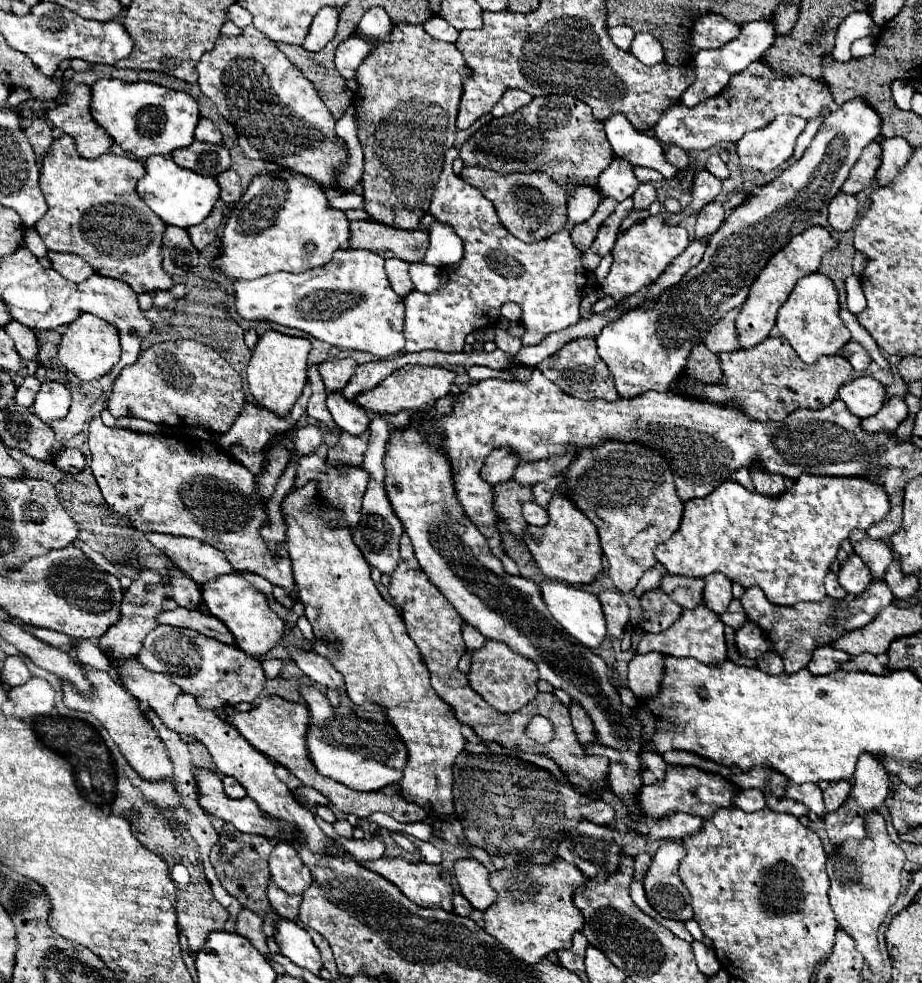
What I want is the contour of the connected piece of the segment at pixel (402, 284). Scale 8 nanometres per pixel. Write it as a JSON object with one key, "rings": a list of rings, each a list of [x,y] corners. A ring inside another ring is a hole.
{"rings":[[[399,258],[385,260],[385,270],[387,270],[387,276],[389,276],[391,288],[401,298],[407,296],[409,292],[413,292],[413,282],[409,278],[409,264],[405,260],[399,260]]]}

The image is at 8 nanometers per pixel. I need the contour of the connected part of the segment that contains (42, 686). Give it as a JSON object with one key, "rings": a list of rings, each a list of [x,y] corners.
{"rings":[[[29,678],[25,684],[9,690],[9,698],[3,704],[3,712],[13,718],[47,716],[53,710],[55,690],[43,678]]]}

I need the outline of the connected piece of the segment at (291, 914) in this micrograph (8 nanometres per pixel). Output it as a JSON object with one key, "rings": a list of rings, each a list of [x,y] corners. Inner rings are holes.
{"rings":[[[269,880],[267,882],[267,898],[269,898],[269,904],[273,906],[273,910],[279,916],[297,922],[297,910],[299,910],[299,904],[301,904],[301,896],[287,894],[273,880]]]}

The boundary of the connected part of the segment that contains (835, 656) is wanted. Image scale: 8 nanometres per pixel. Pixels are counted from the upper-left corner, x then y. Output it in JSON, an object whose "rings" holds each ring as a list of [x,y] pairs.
{"rings":[[[819,646],[817,650],[813,650],[813,658],[807,664],[807,670],[815,676],[825,676],[839,670],[839,666],[847,660],[849,656],[841,650],[835,650],[833,646]]]}

